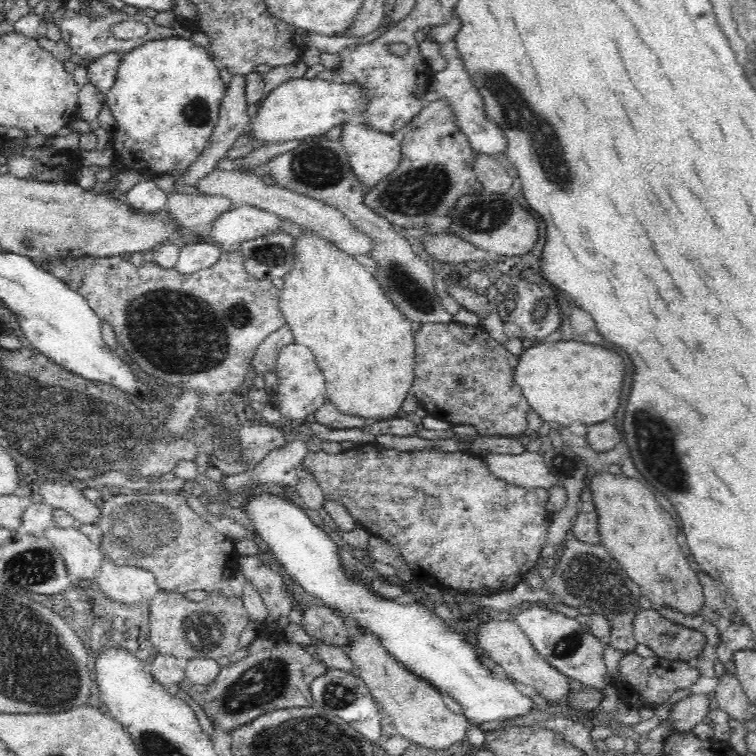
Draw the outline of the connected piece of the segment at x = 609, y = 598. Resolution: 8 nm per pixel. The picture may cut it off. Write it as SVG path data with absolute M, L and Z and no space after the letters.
M574 538L565 541L564 551L559 556L558 564L550 573L551 577L545 582L545 590L551 590L556 600L564 602L566 606L578 609L578 606L588 606L593 613L606 616L612 623L612 638L614 638L614 649L620 652L632 653L639 644L632 638L632 620L641 610L639 598L641 596L640 585L637 585L618 566L618 561L612 558L606 547L598 544L586 544Z

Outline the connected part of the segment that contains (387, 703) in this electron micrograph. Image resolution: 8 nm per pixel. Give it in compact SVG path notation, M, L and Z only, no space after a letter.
M358 634L346 653L354 660L358 676L367 685L378 705L385 710L385 715L390 718L400 736L436 752L464 741L469 718L450 711L444 703L444 696L434 686L402 668L371 634Z

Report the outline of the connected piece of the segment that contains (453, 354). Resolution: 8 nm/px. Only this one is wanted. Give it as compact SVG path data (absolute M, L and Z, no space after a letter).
M456 321L428 323L415 330L415 377L409 397L416 398L431 416L450 425L471 424L480 435L520 435L527 429L526 416L529 402L523 395L522 387L515 382L514 373L519 357L512 354L504 344L488 335L482 326L463 325Z

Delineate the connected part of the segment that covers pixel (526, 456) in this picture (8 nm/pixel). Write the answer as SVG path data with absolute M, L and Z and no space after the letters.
M532 448L519 455L488 453L484 459L489 463L490 470L498 475L498 478L509 482L511 485L522 487L523 489L539 488L546 490L552 488L552 486L561 486L557 475L546 466L543 455L535 453Z

